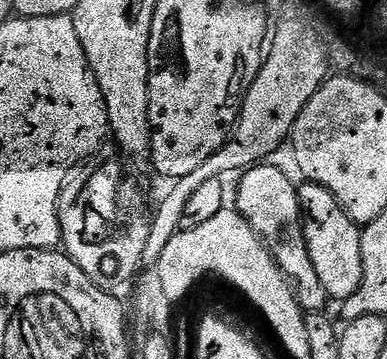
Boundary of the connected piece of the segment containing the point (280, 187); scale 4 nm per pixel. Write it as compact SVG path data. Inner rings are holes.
M261 164L239 175L240 187L236 190L235 209L254 228L256 235L264 241L264 246L272 253L272 259L278 264L293 290L296 292L298 304L305 312L320 312L330 302L326 288L322 288L322 280L318 280L318 272L314 272L314 260L310 260L310 248L306 248L304 235L304 212L300 209L300 192L297 183L288 179L284 170L272 164Z

